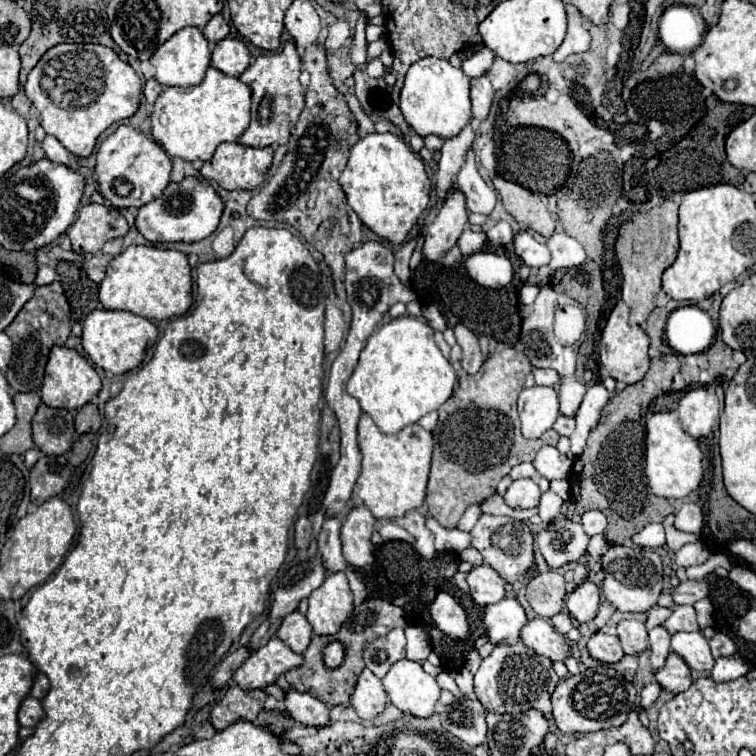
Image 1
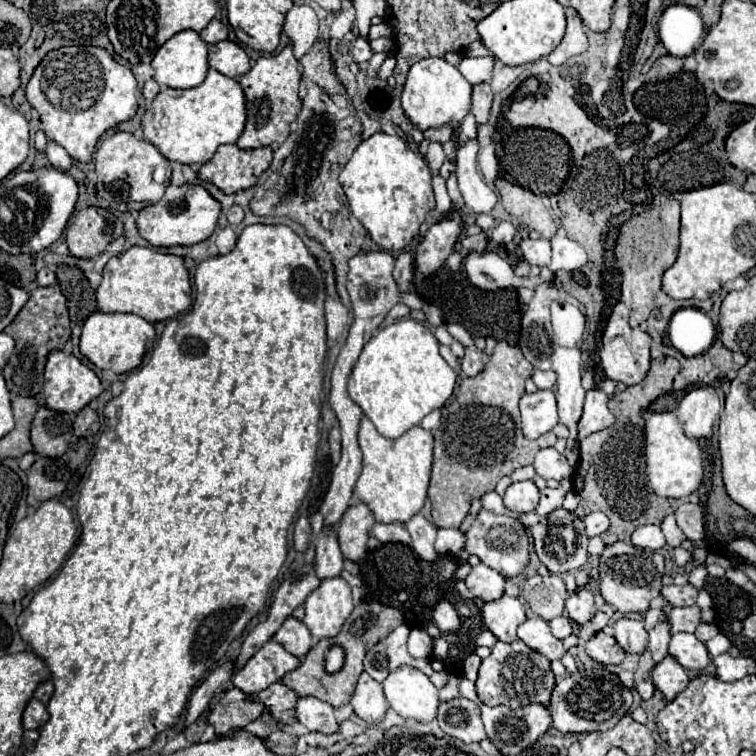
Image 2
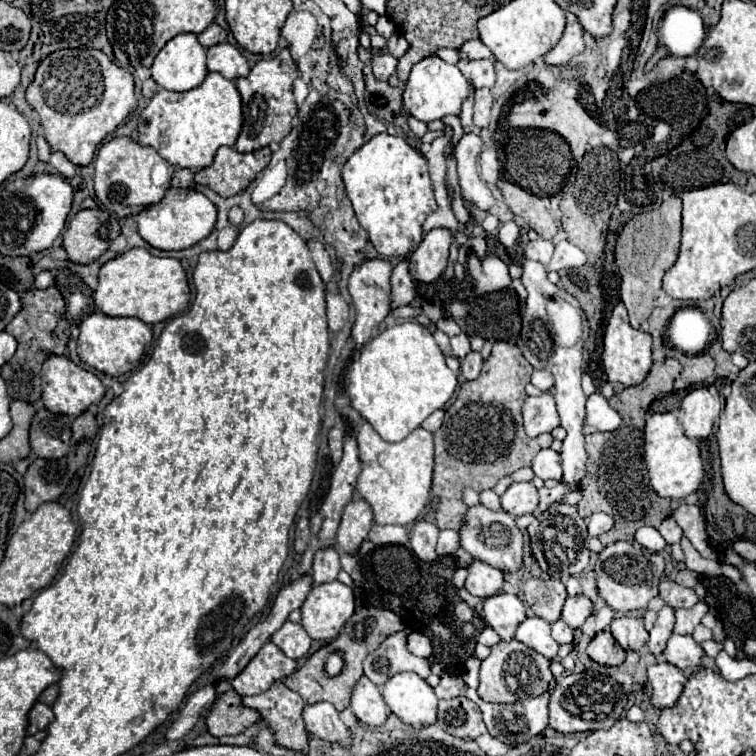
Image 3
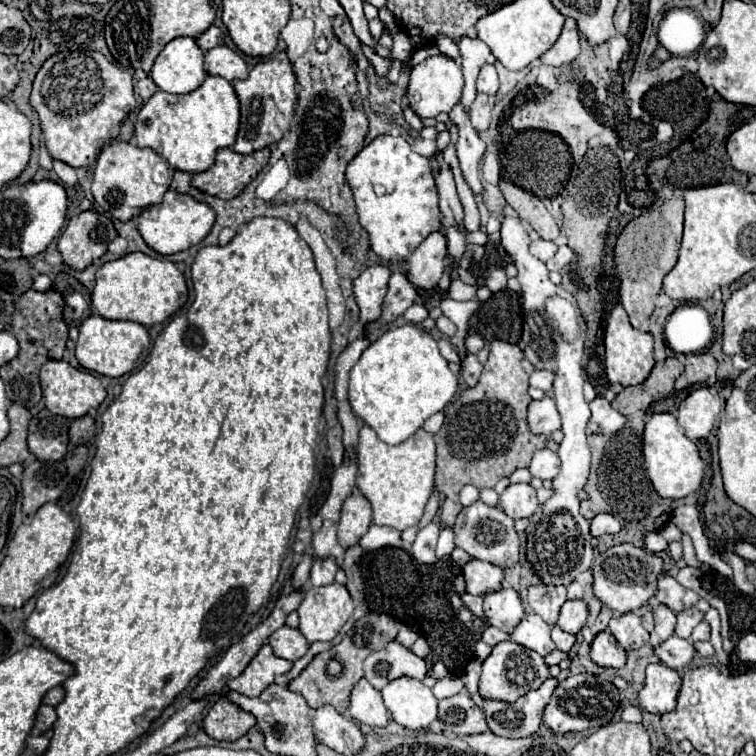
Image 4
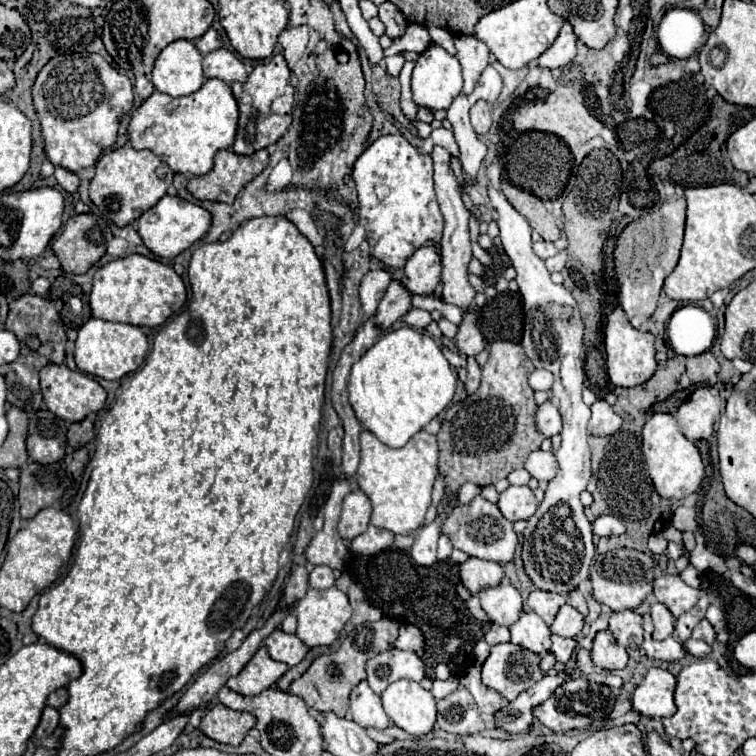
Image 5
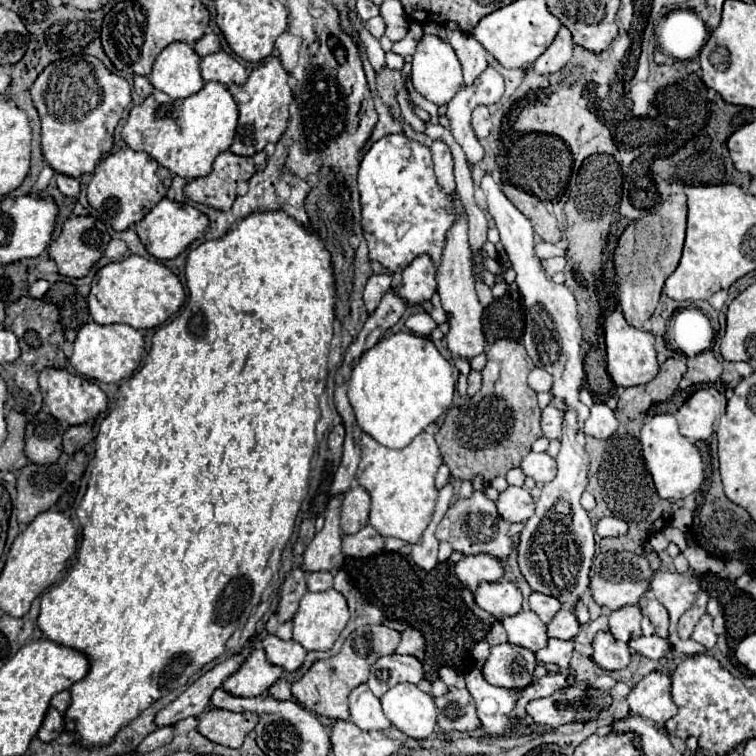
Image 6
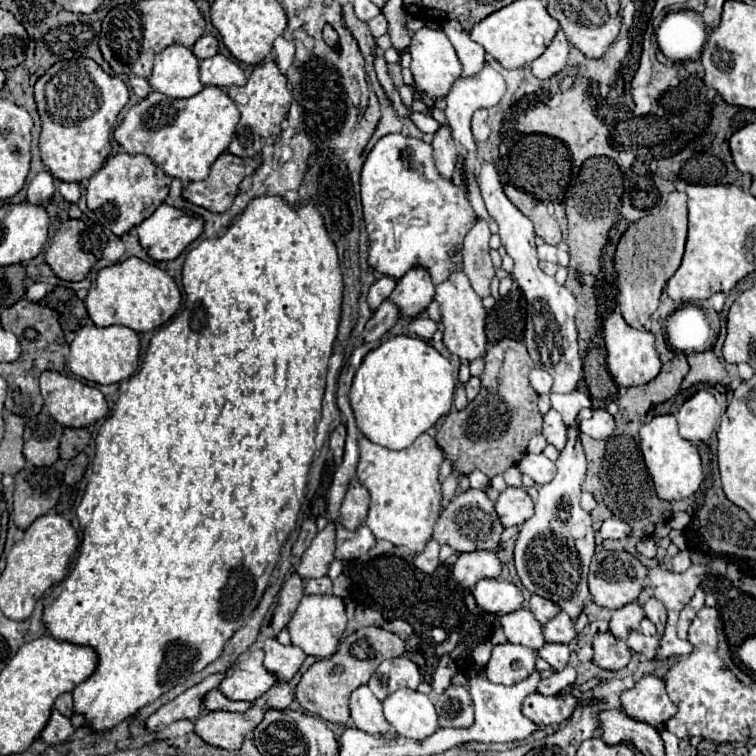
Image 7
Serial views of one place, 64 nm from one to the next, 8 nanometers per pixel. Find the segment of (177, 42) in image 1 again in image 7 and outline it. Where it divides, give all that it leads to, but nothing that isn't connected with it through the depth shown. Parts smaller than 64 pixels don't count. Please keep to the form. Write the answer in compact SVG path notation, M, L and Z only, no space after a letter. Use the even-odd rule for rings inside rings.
M172 44L154 58L154 70L148 82L156 92L170 98L190 98L204 88L198 58L182 44Z

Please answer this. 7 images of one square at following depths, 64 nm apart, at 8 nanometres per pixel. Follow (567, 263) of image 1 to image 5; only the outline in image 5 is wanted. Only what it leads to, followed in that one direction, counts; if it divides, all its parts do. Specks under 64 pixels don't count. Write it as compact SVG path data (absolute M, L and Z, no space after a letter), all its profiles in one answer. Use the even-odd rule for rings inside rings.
M560 250L556 256L552 256L552 258L548 258L548 260L546 260L546 268L548 268L550 272L560 272L560 270L564 268L566 260L568 260L566 250Z

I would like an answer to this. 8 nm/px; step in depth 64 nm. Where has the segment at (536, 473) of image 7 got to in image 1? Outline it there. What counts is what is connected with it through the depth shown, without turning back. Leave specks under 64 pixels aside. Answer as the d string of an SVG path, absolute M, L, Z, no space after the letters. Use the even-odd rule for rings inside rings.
M542 446L534 458L534 468L538 470L540 476L554 480L554 478L562 478L568 480L570 472L572 472L572 460L558 452L554 446Z

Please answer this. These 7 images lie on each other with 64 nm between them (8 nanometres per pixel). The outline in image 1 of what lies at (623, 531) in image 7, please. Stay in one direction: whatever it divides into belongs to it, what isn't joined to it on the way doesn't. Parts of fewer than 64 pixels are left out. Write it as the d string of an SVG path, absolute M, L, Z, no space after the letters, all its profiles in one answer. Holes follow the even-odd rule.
M590 510L586 512L582 518L580 518L582 526L584 526L584 532L588 536L594 536L594 534L602 534L604 528L606 528L606 516L600 512L600 510Z

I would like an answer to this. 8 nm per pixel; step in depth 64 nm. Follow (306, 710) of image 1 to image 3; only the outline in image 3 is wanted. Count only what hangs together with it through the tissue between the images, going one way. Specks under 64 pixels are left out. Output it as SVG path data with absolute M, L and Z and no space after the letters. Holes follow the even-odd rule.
M330 702L306 704L302 710L302 718L304 718L306 730L312 736L318 736L326 742L338 742L342 746L350 746L350 730L338 718L338 712Z

